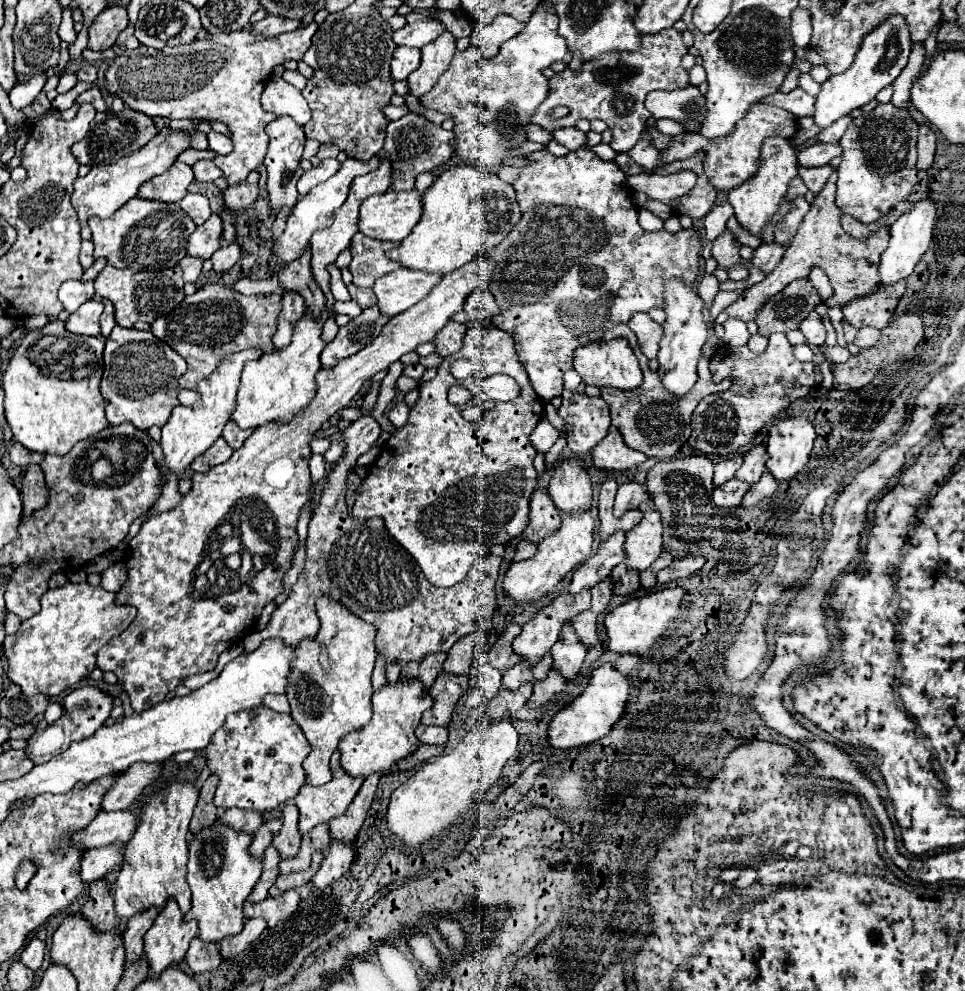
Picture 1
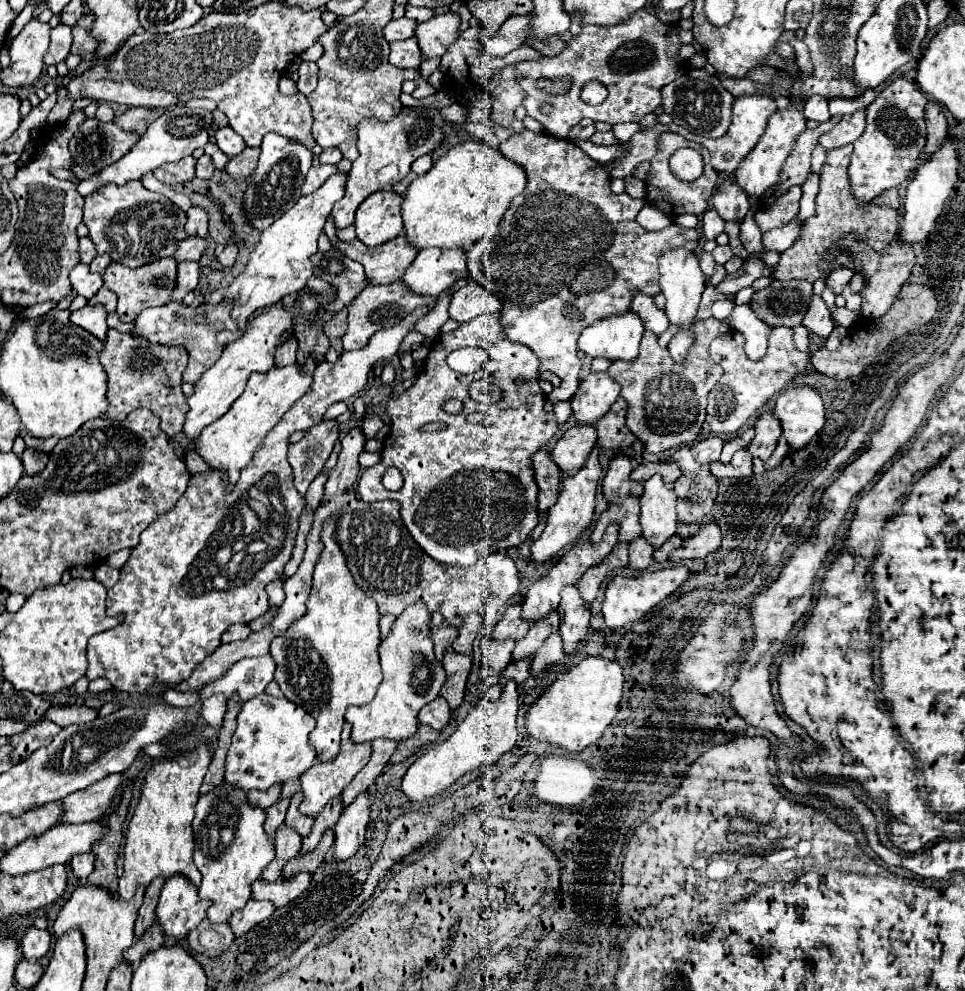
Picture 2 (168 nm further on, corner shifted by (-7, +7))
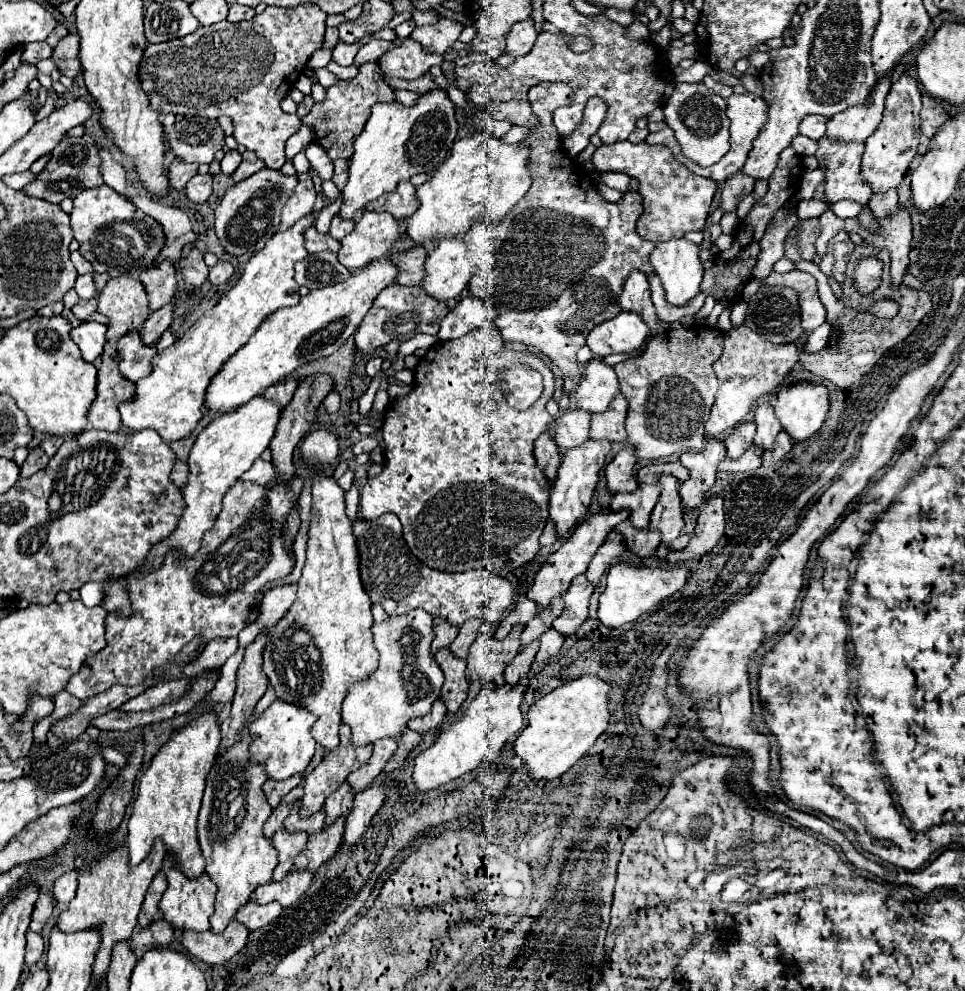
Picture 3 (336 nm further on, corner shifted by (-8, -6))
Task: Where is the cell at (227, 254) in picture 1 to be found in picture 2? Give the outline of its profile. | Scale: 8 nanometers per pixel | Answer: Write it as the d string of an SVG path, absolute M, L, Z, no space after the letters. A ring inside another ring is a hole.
M229 243L229 245L221 251L221 255L219 255L217 259L221 261L221 265L231 267L231 265L235 263L235 259L237 259L237 253L239 253L239 247L237 247L235 243Z

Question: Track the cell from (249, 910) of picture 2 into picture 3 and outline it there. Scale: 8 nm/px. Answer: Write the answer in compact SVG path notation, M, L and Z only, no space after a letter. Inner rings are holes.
M248 900L238 912L236 920L248 926L248 930L258 930L272 922L278 914L282 912L280 902L270 902L270 904L258 904L256 900Z

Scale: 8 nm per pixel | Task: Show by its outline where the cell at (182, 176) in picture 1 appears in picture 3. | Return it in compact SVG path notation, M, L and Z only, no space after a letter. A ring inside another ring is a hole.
M174 158L172 164L170 164L170 168L168 168L170 186L172 186L174 190L182 192L184 186L186 186L186 182L188 182L192 176L196 176L196 172L198 172L198 164L186 164L186 162L182 162L180 158Z

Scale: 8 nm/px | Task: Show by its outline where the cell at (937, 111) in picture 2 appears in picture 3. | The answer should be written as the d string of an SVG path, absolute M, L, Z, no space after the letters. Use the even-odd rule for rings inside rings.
M924 92L924 96L922 96L922 110L920 110L920 142L918 142L918 154L924 154L928 150L928 142L932 138L932 134L946 120L948 120L948 114L942 108L942 104L936 98L932 98L932 96L928 96Z

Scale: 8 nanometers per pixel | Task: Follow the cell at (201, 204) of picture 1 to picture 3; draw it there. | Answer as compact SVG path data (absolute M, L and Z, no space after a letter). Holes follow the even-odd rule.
M196 248L190 250L190 254L186 258L180 260L180 272L184 276L184 282L198 288L206 282L206 276L208 276L208 266L204 264L204 254L198 252Z

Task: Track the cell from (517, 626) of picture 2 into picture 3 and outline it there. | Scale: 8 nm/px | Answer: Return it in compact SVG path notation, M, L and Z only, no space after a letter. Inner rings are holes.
M520 594L520 596L518 596L518 602L516 602L514 608L512 608L512 612L500 622L500 626L498 626L498 630L496 630L496 638L498 638L498 640L500 640L500 638L506 638L514 624L518 624L518 622L522 622L522 624L530 622L530 620L536 616L536 612L538 612L538 604L536 604L534 600L530 600L528 596Z

